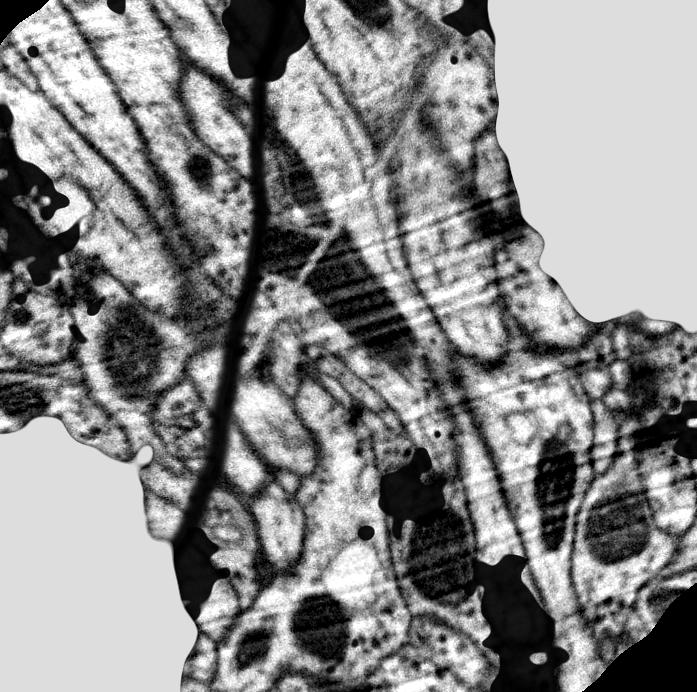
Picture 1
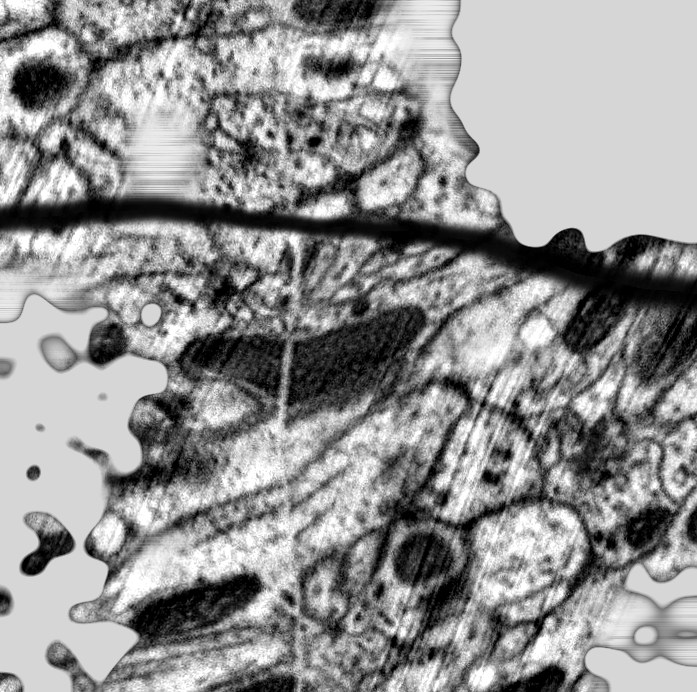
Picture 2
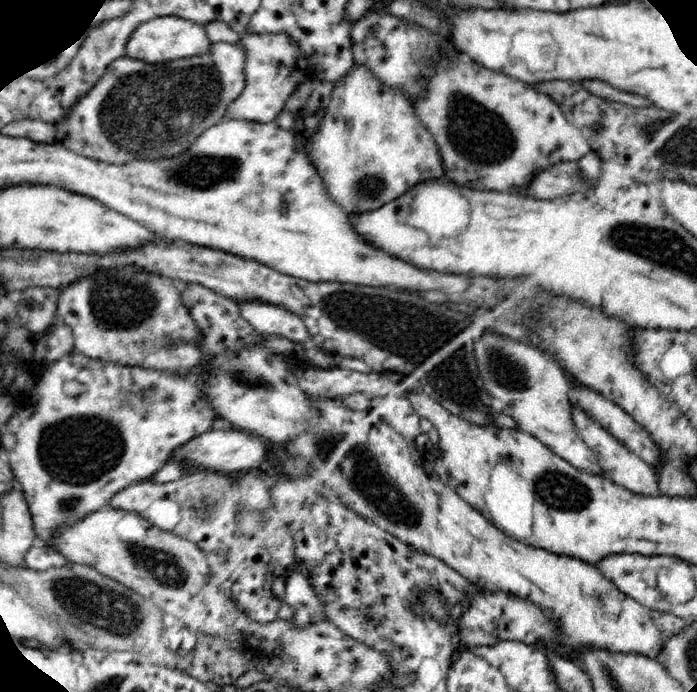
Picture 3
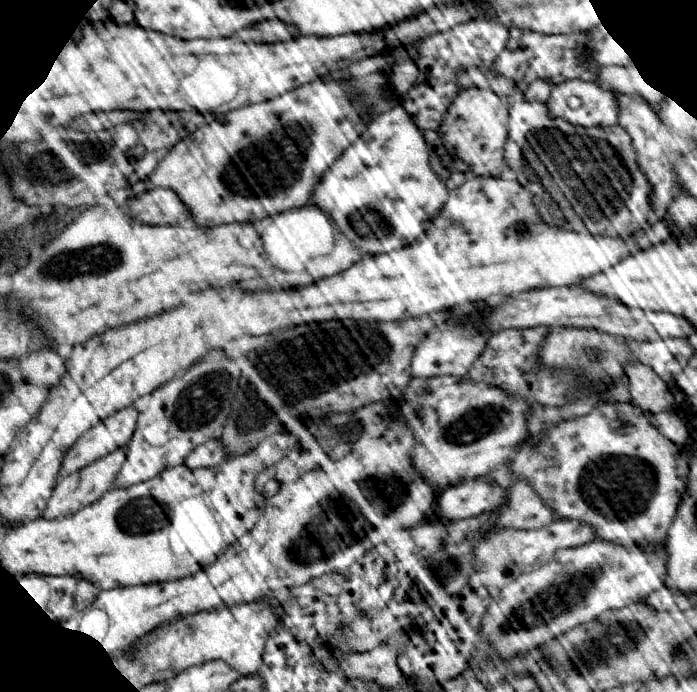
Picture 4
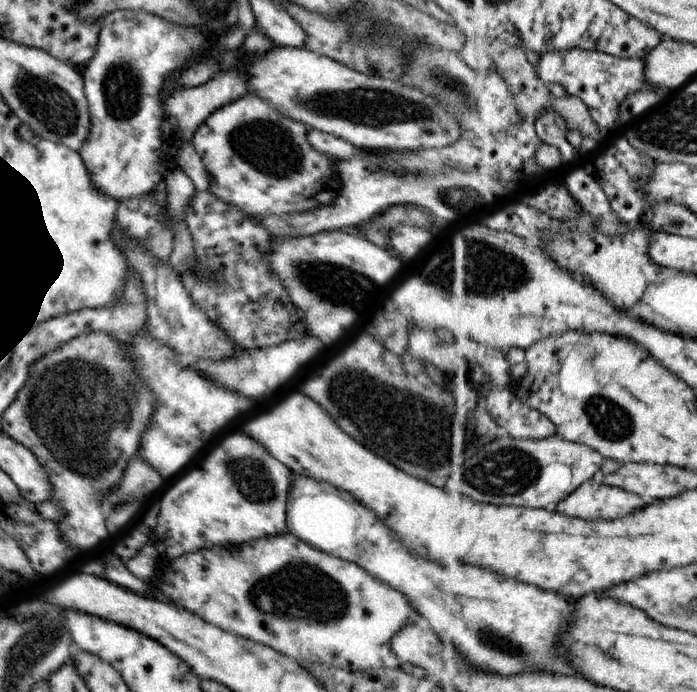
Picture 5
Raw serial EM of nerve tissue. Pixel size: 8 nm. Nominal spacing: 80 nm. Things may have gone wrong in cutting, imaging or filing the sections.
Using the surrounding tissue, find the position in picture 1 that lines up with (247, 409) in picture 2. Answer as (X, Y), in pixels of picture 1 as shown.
(311, 204)

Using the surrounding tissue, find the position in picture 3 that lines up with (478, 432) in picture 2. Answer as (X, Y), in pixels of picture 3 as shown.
(357, 178)

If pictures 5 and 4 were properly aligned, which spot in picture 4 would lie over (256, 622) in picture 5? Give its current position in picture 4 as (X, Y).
(290, 109)

